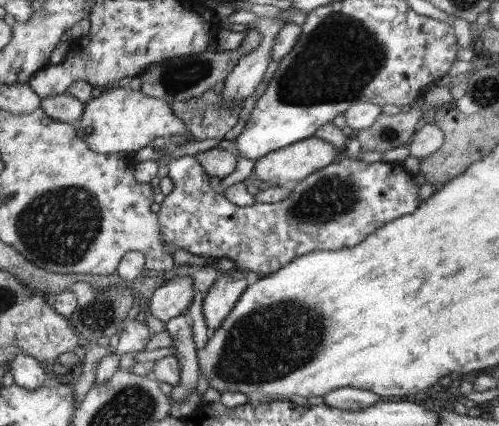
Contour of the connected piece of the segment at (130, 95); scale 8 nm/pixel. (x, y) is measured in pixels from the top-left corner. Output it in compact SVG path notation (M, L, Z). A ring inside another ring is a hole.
M116 84L108 87L99 97L84 103L77 127L79 135L89 143L89 147L103 154L127 154L141 150L157 137L190 134L183 121L173 114L169 102L147 96L140 90L126 90Z

